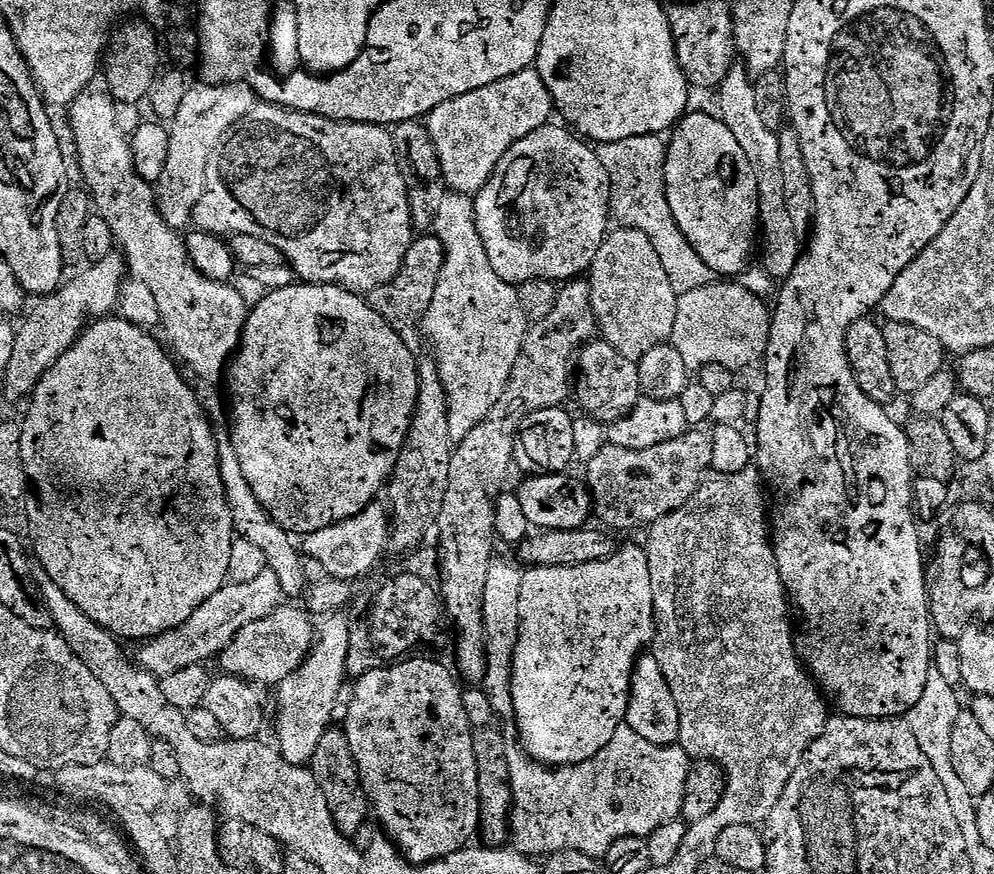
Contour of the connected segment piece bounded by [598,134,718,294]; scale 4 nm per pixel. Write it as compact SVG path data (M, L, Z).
M656 134L622 138L622 142L599 145L598 151L608 175L608 183L612 185L611 215L615 219L617 216L623 227L638 230L646 234L646 238L650 238L650 246L658 250L662 270L666 270L666 278L670 278L670 286L674 286L679 294L717 283L716 272L710 270L710 266L706 266L702 258L698 258L698 254L678 230L674 216L670 214L668 199L664 194L665 141Z

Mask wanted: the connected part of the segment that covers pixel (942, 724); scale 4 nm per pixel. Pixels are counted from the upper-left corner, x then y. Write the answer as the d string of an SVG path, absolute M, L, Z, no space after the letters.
M933 670L928 674L922 698L907 712L906 719L914 738L918 738L918 746L922 746L922 754L930 758L930 766L934 766L934 774L938 774L938 782L942 782L946 798L950 798L950 806L954 806L954 810L961 817L967 818L973 815L974 797L954 774L954 764L950 758L950 734L954 728L954 718L960 711L962 704L956 701L956 692L952 689L951 682L939 670Z

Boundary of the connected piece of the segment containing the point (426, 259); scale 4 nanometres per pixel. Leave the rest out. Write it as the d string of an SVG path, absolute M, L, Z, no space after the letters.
M417 235L406 258L402 262L400 272L390 282L378 286L374 291L367 293L368 304L382 317L387 324L401 334L408 334L411 328L421 327L426 310L434 300L436 278L442 274L444 265L444 247L434 235Z

